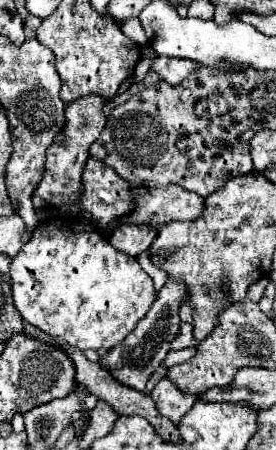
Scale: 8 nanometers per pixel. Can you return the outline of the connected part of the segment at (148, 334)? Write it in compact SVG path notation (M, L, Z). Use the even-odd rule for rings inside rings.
M169 276L165 286L159 290L157 300L149 308L149 312L139 320L137 328L121 344L113 346L107 356L101 358L101 366L111 370L115 380L119 380L121 384L125 384L129 388L135 388L135 390L145 390L147 380L157 370L157 366L165 360L165 356L169 352L169 344L179 332L179 326L181 326L179 308L185 300L187 300L185 282L181 278L171 278Z

